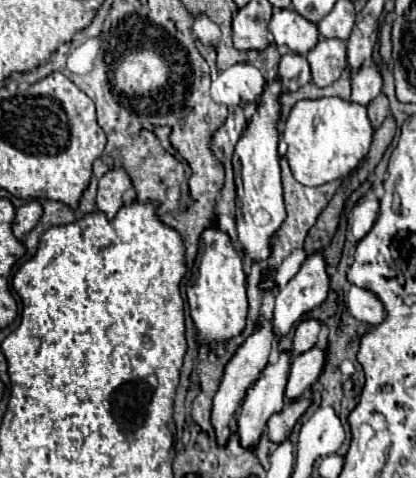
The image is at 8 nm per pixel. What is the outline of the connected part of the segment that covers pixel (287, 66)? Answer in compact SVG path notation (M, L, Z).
M287 52L281 60L279 60L279 80L285 92L297 92L301 86L311 82L311 70L309 70L309 62L305 60L305 56L301 54L291 54Z

